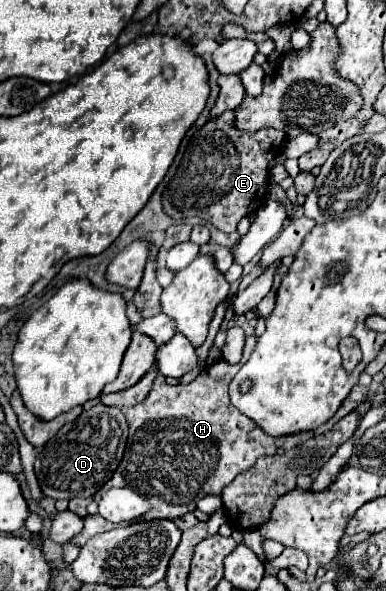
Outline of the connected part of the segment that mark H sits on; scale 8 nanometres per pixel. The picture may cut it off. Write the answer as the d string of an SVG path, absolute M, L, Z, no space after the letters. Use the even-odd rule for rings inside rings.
M213 363L187 385L169 385L163 375L157 375L145 401L121 409L129 423L127 451L115 475L101 491L127 485L145 495L153 505L142 520L173 521L195 511L201 497L221 495L223 487L227 487L237 473L253 467L257 457L273 455L279 447L289 449L309 439L311 435L289 435L285 439L267 437L251 419L245 419L245 415L231 405L227 387L239 367L241 363Z

